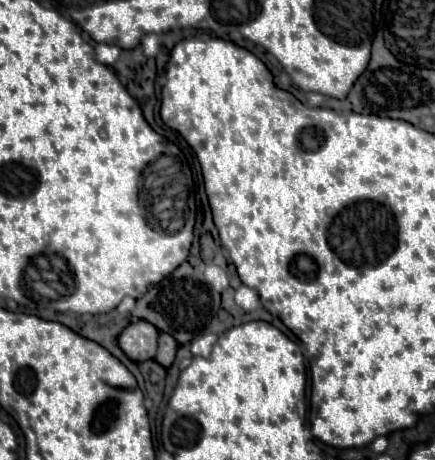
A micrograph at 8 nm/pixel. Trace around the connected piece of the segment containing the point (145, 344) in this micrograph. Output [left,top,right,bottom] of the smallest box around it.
[119,321,159,363]

